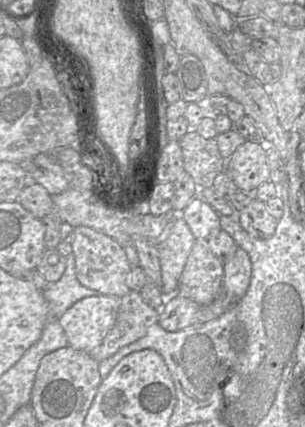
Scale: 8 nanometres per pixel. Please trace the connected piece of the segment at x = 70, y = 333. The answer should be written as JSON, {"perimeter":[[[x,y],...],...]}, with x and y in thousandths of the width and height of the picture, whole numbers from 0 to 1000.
{"perimeter":[[[279,696],[243,710],[197,745],[233,813],[295,827],[374,763],[397,696]]]}

